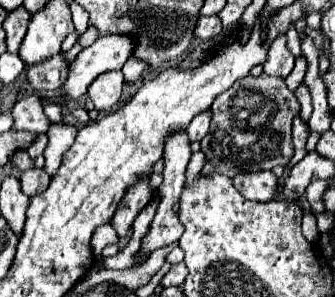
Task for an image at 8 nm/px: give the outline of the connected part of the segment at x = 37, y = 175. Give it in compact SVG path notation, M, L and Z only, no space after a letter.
M30 169L30 171L24 171L24 173L22 173L20 183L22 183L22 191L24 191L28 197L34 197L34 195L42 193L42 191L48 187L50 175L48 175L44 169Z

